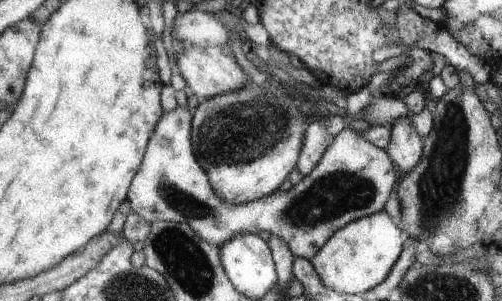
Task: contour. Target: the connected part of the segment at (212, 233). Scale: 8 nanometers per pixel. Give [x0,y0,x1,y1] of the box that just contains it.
[127,106,400,261]

